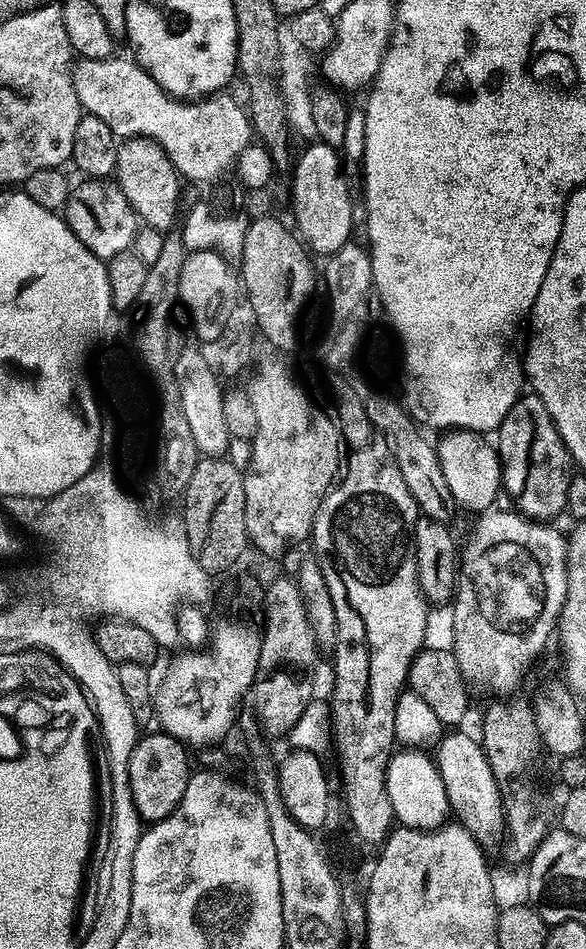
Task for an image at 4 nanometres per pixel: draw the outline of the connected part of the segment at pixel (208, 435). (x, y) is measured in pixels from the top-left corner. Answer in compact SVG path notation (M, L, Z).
M194 343L188 344L180 353L174 356L173 372L176 375L178 389L181 390L183 413L192 433L192 440L199 455L221 456L228 451L231 438L225 423L223 400L225 389L220 389L221 377L212 373L206 362L202 360L199 347Z

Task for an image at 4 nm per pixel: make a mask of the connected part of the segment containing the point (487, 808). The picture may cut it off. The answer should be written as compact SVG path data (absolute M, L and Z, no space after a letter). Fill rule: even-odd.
M452 730L441 735L435 745L434 763L440 772L442 786L446 786L446 798L451 815L462 827L481 842L501 835L503 829L502 784L490 770L490 762L475 735L467 736L464 730Z

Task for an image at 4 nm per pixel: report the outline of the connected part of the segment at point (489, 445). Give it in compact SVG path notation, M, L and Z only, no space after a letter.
M455 429L443 436L440 442L437 441L436 447L451 499L475 514L489 511L500 495L503 483L503 468L500 467L500 457L493 443L483 433L464 429Z

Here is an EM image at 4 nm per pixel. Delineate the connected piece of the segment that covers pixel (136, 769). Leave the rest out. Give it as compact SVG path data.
M155 730L149 736L141 735L132 750L127 753L126 765L130 794L141 821L164 820L178 806L182 794L186 794L186 782L190 775L188 752L181 741L175 740L163 730Z

